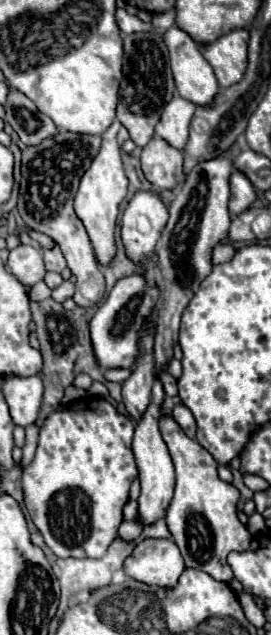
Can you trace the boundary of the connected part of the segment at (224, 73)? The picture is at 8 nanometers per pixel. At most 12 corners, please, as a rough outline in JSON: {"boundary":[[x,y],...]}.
{"boundary":[[246,30],[228,32],[200,50],[220,88],[244,78]]}

